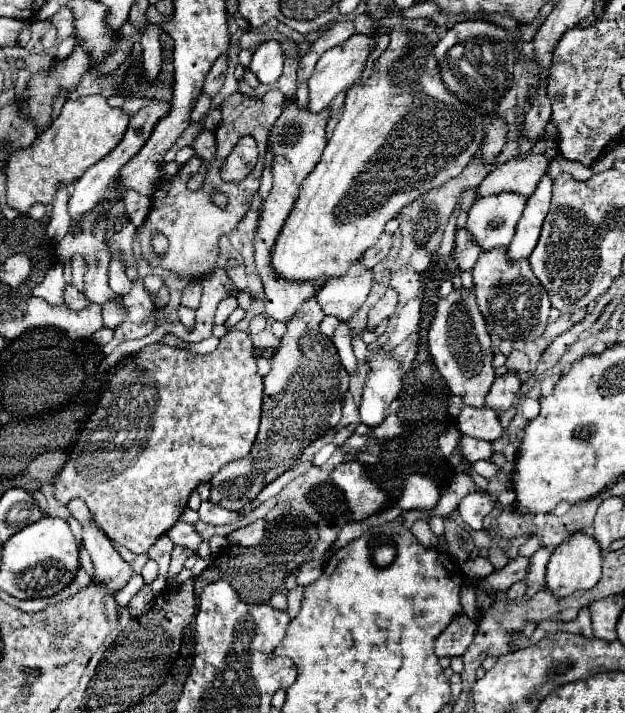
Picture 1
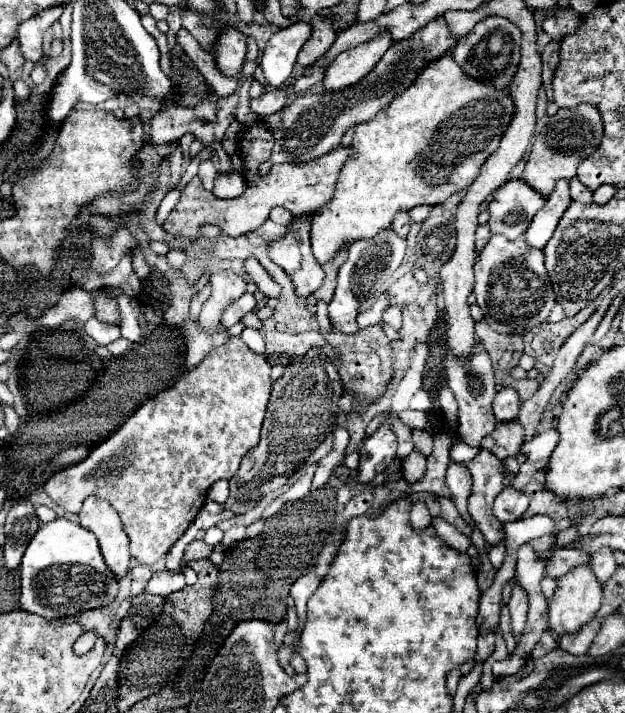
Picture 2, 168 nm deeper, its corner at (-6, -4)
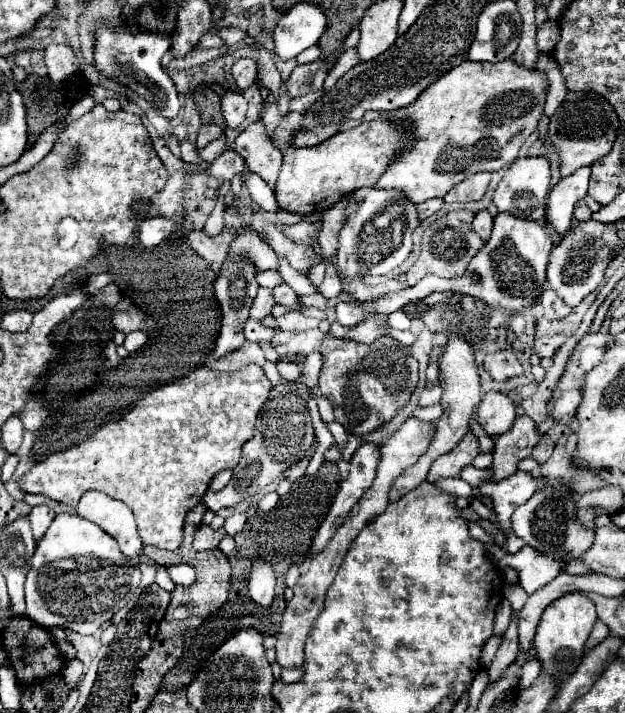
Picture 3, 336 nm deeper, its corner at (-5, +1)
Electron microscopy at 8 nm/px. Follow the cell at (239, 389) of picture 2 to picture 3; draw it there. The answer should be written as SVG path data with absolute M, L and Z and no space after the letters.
M257 364L233 372L217 372L205 366L197 368L191 374L145 394L125 414L125 418L103 424L103 428L99 428L91 438L37 462L21 478L21 488L25 492L49 496L71 508L77 506L85 490L101 490L103 494L125 502L133 510L143 546L175 550L183 538L185 514L203 500L211 478L221 470L233 470L237 466L241 446L255 434L261 404L267 400L271 388L269 378Z

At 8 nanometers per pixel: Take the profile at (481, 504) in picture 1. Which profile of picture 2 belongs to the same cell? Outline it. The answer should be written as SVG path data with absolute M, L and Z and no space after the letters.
M506 485L504 491L500 491L498 497L494 499L494 515L500 523L518 521L526 513L528 503L530 503L530 497L526 493Z

